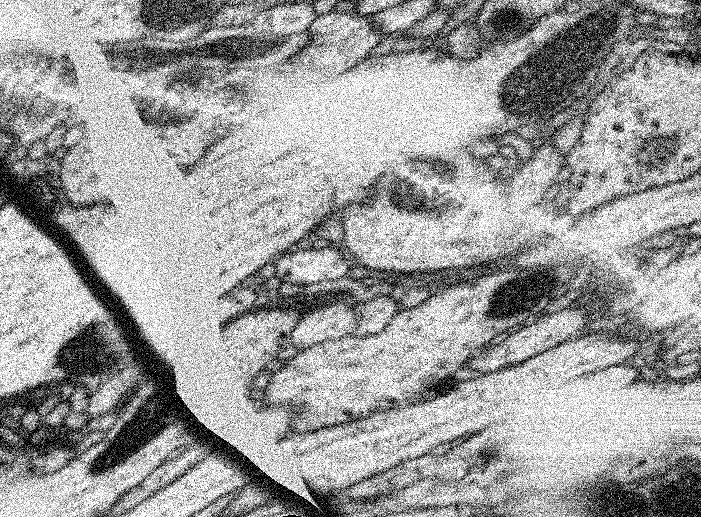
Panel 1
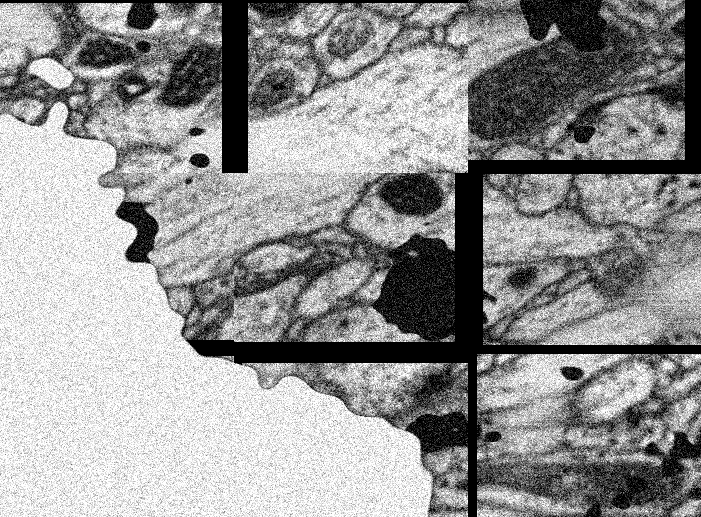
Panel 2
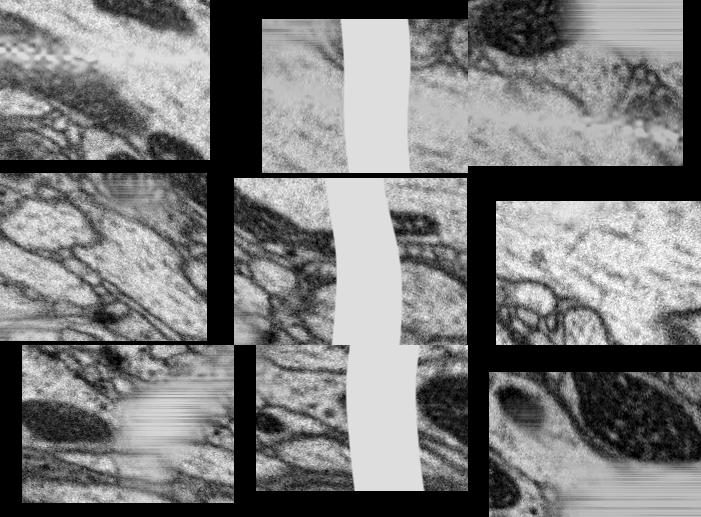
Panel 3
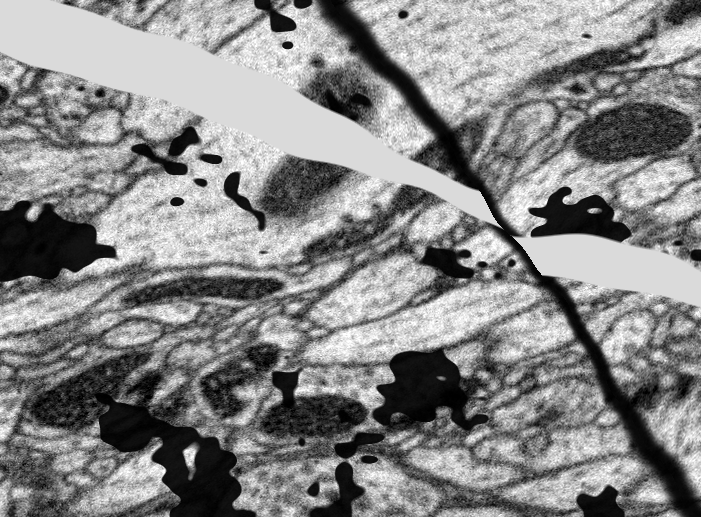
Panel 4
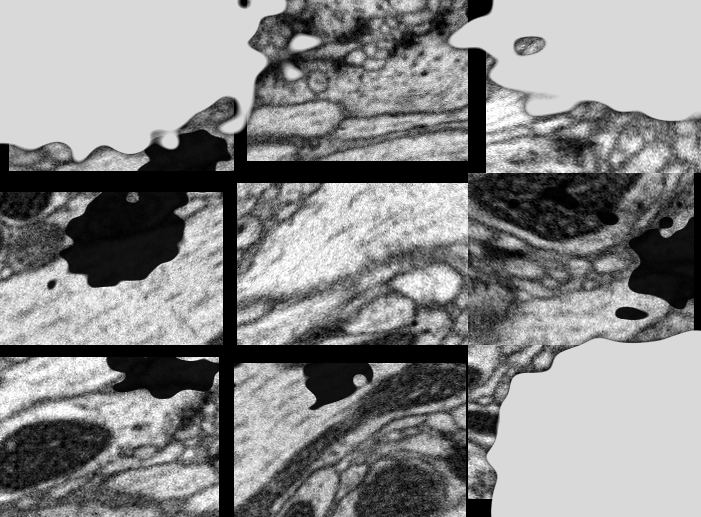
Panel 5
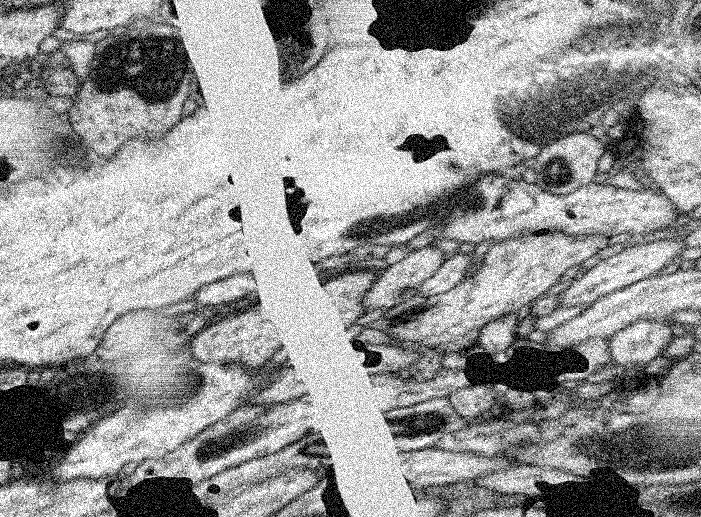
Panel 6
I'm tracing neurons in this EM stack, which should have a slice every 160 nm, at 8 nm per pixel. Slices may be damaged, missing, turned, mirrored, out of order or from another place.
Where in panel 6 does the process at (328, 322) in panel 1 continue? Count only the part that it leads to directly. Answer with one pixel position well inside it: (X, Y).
(399, 283)

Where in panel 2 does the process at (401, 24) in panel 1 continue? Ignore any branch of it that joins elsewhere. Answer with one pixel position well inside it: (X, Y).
(439, 12)

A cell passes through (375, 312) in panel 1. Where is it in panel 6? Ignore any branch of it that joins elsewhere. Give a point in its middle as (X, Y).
(452, 272)

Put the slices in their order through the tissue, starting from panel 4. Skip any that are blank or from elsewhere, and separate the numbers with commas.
4, 5, 3, 6, 2, 1

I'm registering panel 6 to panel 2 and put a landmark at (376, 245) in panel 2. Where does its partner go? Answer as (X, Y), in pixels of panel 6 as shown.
(430, 251)

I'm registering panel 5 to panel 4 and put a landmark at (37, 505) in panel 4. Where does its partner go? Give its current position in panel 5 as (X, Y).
(530, 311)

